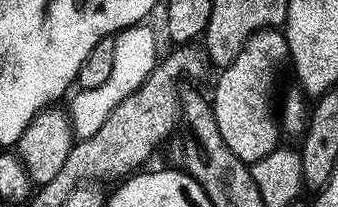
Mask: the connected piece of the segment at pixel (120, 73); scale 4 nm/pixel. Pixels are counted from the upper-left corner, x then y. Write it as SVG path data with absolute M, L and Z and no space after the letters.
M146 24L121 29L115 35L114 63L109 78L98 88L79 89L70 106L68 105L73 135L82 140L93 135L102 126L102 123L106 122L110 111L114 110L118 102L124 101L140 88L157 63L156 38L152 29L146 27Z

